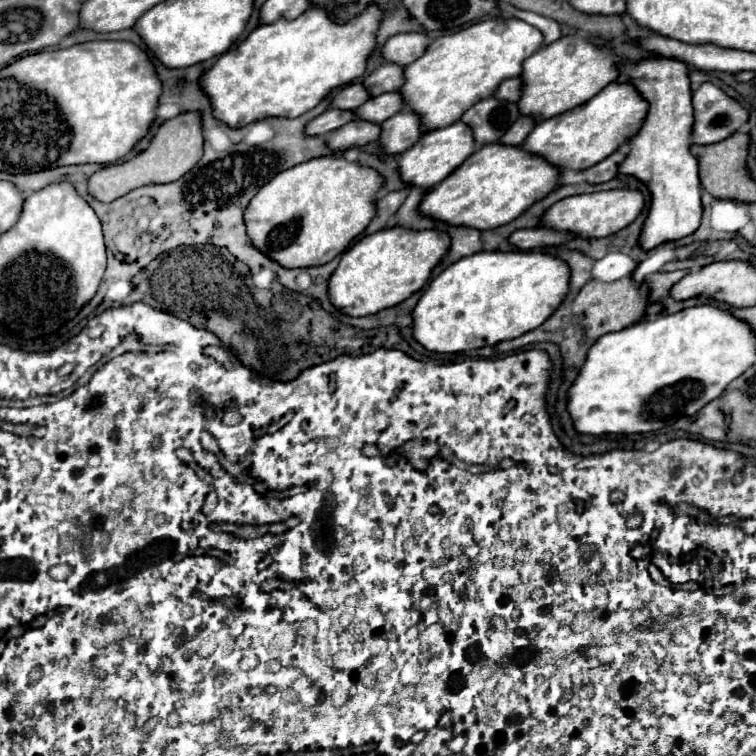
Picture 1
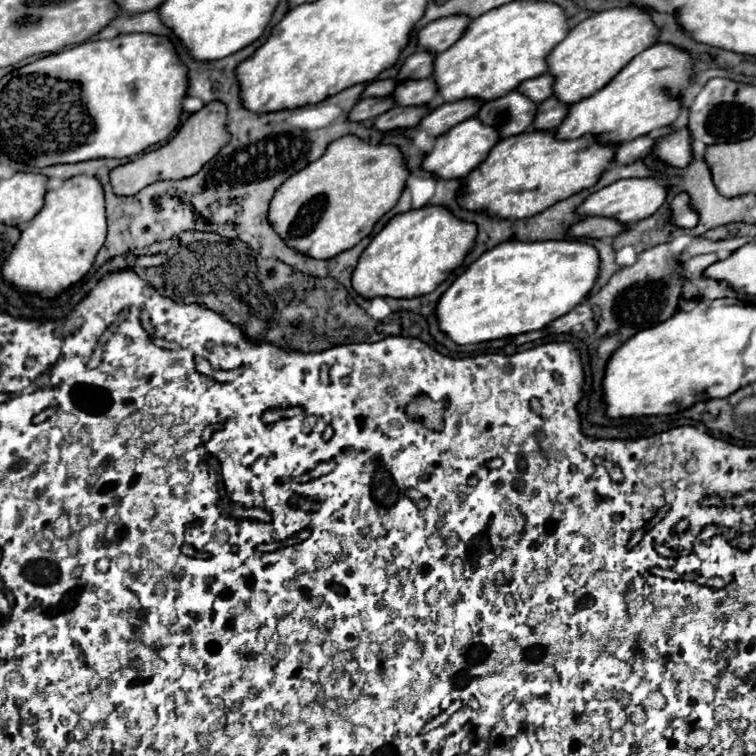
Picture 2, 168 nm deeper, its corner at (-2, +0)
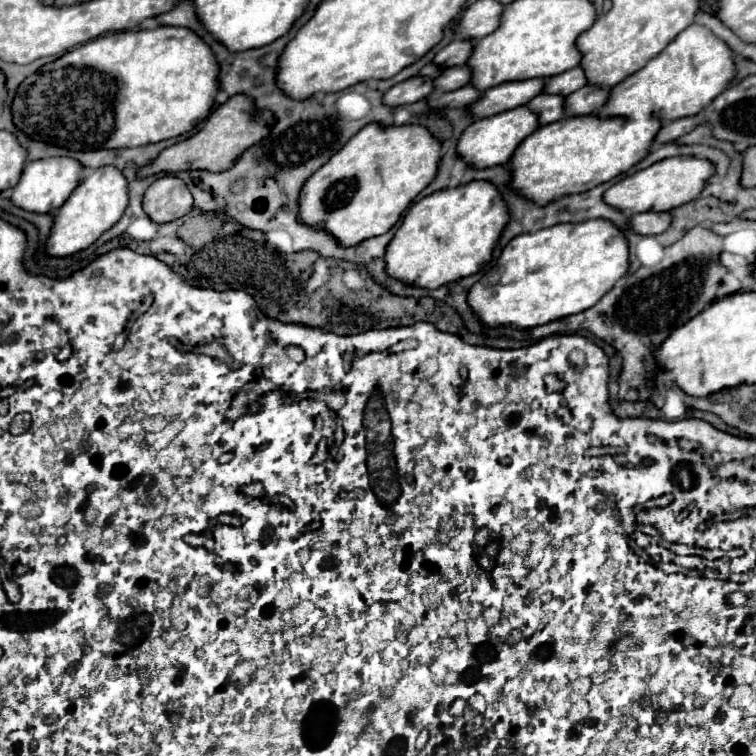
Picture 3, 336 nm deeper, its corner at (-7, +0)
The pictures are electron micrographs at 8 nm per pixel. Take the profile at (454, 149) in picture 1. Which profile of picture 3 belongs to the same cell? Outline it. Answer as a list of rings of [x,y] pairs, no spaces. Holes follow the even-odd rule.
[[[520,106],[520,108],[514,108],[514,110],[506,110],[506,112],[500,112],[496,116],[490,116],[490,118],[480,118],[480,120],[474,120],[464,132],[462,136],[458,138],[458,146],[456,146],[456,152],[458,152],[458,158],[462,158],[462,162],[466,162],[470,168],[490,168],[490,166],[498,166],[498,164],[506,164],[512,156],[512,152],[516,150],[516,146],[528,136],[532,134],[534,130],[538,128],[536,124],[536,116]]]

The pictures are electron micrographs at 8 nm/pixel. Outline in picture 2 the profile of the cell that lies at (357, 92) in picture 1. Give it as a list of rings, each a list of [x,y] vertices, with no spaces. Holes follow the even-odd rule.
[[[377,80],[365,88],[363,98],[367,98],[367,96],[389,96],[397,88],[397,84],[399,84],[397,80]]]

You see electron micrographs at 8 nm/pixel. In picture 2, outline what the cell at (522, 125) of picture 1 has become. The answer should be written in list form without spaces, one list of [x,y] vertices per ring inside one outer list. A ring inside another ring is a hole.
[[[551,96],[549,100],[543,100],[539,104],[533,128],[537,128],[537,130],[553,130],[563,122],[567,112],[569,112],[569,104],[563,104],[559,98]]]

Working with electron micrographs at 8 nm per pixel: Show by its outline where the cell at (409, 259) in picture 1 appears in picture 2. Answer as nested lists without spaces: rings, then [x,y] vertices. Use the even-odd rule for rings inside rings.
[[[423,206],[401,212],[371,240],[353,272],[353,288],[363,298],[415,298],[433,292],[457,270],[477,238],[477,226],[463,222],[445,206]]]

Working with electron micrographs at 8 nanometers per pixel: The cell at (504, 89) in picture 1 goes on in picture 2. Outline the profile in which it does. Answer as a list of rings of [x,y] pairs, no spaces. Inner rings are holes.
[[[543,74],[543,76],[521,82],[517,90],[539,104],[539,102],[547,100],[549,96],[553,96],[553,84],[555,84],[555,78],[551,74]]]

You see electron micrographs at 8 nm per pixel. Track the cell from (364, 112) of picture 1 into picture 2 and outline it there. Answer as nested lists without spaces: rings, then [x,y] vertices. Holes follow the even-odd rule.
[[[433,78],[423,80],[407,80],[405,84],[399,84],[393,92],[399,106],[417,106],[417,104],[429,104],[437,96],[437,84]]]

